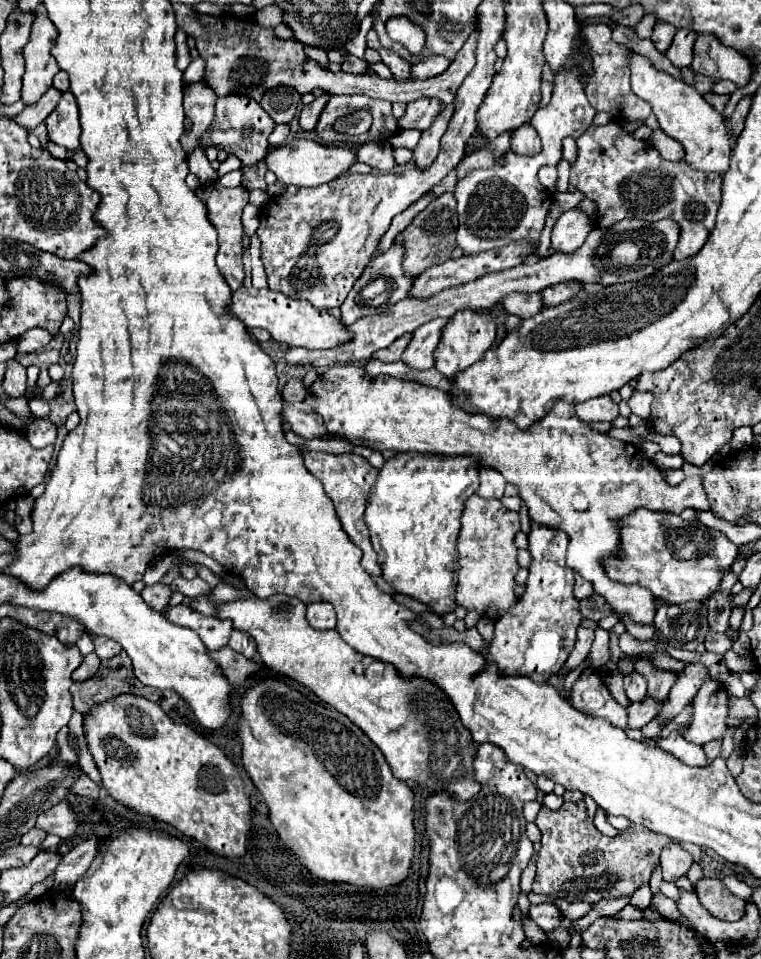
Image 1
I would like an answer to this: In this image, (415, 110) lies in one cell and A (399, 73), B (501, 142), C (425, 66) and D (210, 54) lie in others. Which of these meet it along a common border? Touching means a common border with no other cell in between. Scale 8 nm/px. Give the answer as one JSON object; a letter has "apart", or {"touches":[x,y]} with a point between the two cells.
{"A":"apart","B":"apart","C":"apart","D":{"touches":[428,97]}}

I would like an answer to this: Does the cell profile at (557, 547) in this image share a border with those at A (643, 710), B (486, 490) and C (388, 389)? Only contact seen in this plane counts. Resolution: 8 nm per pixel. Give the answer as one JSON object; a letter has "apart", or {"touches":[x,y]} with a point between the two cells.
{"A":"apart","B":"apart","C":{"touches":[566,535]}}

